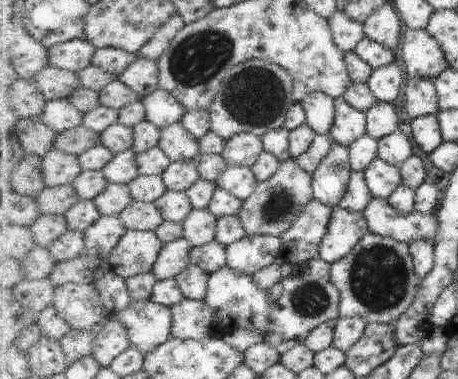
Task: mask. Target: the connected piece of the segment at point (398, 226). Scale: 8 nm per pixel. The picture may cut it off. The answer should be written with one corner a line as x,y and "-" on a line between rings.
374,198
373,202
365,211
372,232
387,238
396,238
399,242
411,244
416,240
434,240
439,235
439,219
434,219
434,214
423,214
418,211
405,216
398,208
391,204
390,200
384,198

